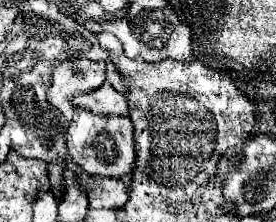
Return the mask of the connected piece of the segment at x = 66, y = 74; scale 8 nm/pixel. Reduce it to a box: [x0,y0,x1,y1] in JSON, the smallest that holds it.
[49,59,105,121]

